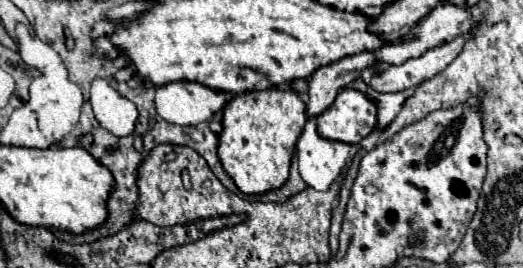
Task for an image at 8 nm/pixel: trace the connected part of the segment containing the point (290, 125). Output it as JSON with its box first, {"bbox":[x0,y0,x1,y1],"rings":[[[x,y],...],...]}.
{"bbox":[218,90,306,196],"rings":[[[292,90],[246,92],[234,96],[224,108],[222,132],[218,134],[218,156],[240,192],[258,196],[282,188],[290,178],[296,140],[306,124],[306,104]]]}

